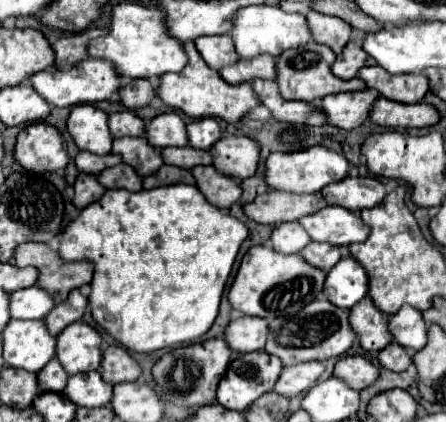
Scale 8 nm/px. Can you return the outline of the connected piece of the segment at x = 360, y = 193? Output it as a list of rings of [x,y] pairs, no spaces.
[[[346,177],[346,181],[326,185],[326,189],[322,189],[320,193],[322,197],[326,197],[328,205],[342,205],[350,211],[370,209],[374,205],[380,205],[386,197],[384,185],[374,177]]]

